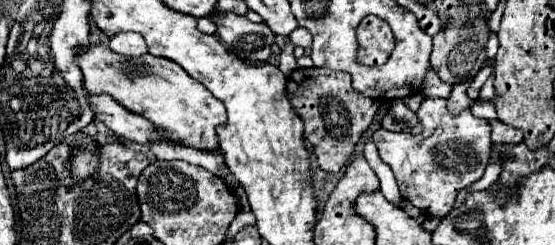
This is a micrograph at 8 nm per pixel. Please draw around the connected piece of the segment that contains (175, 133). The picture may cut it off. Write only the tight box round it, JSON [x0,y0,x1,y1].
[76,45,226,151]

